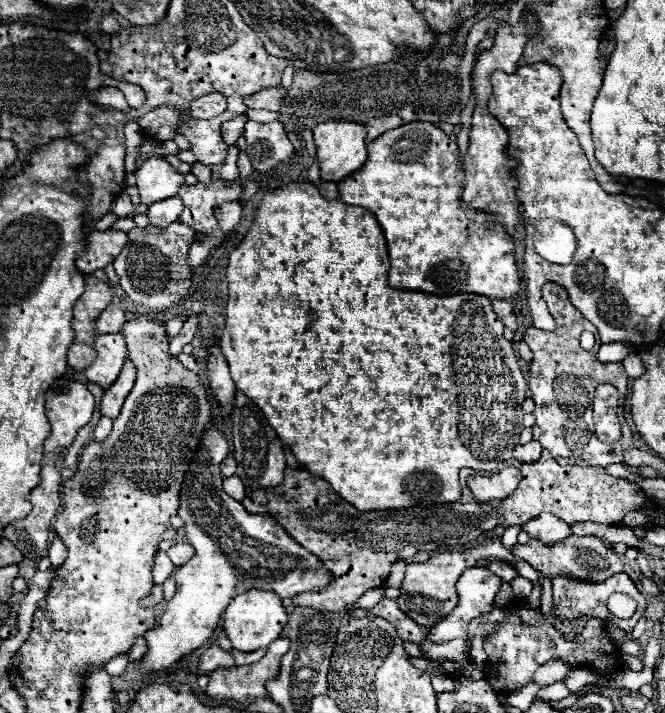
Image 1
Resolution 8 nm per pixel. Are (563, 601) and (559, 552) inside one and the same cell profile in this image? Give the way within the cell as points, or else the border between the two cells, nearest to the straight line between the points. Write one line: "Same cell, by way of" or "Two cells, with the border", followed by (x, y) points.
Two cells, with the border (552, 580), (559, 576), (566, 576), (581, 582), (600, 584), (607, 581), (610, 577), (623, 572)

